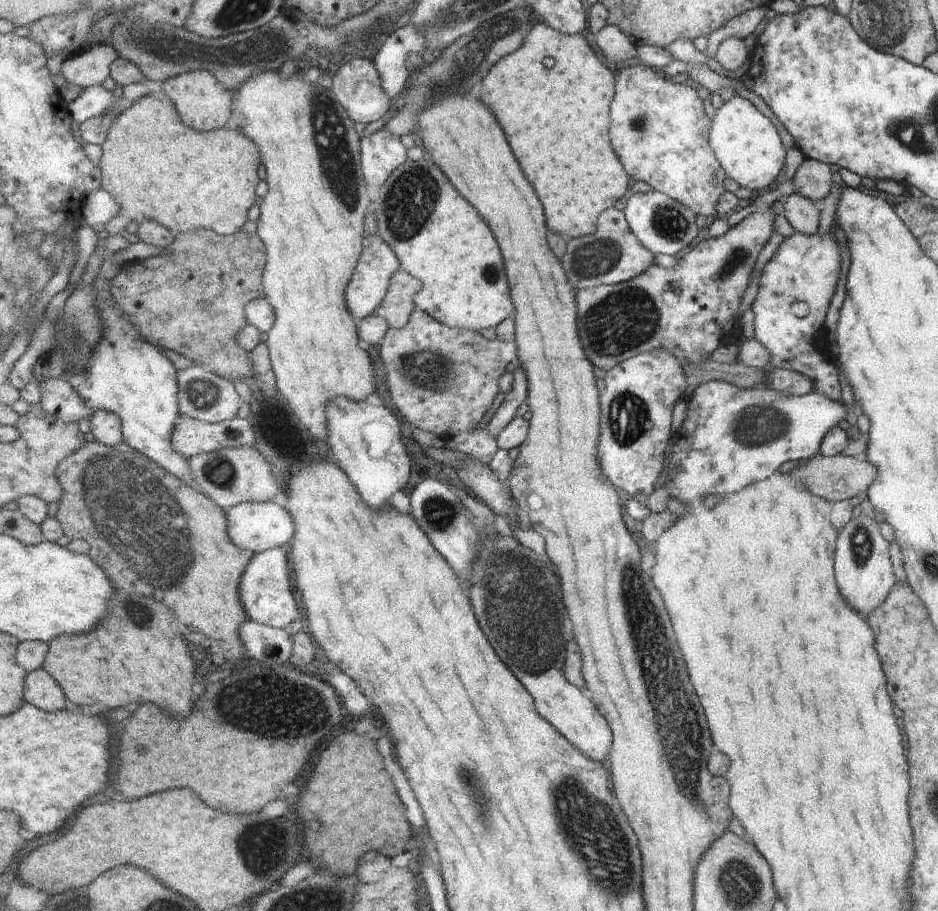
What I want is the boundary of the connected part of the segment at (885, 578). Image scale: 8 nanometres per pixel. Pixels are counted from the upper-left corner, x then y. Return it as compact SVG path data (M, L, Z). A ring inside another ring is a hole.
M860 514L857 518L851 518L836 533L835 582L841 596L861 614L861 618L865 618L869 610L873 610L873 606L881 604L887 598L889 590L895 584L895 578L889 560L888 542L873 519Z

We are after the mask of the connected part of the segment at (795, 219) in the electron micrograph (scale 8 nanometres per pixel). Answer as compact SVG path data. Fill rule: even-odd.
M792 193L782 201L783 217L795 233L815 235L819 228L820 212L810 199Z

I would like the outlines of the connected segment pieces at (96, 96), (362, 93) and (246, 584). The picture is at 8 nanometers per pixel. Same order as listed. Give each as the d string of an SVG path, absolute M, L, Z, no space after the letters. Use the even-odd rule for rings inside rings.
M103 86L85 87L77 100L68 103L68 109L74 120L79 123L85 122L89 118L111 116L111 114L115 120L127 106L128 104L122 96L120 100L117 100L117 96Z
M362 56L351 59L342 65L332 78L332 88L337 100L348 110L349 116L354 122L371 124L375 120L385 118L385 114L391 110L391 98L385 92L383 82L374 61Z
M285 548L269 549L255 554L241 578L240 597L247 616L261 624L287 629L291 622L301 618L298 600L295 600L295 592L291 586L289 556Z

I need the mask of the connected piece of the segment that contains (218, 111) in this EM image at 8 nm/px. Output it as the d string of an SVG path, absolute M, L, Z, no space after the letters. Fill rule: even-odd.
M196 70L177 75L163 83L164 92L169 100L176 104L181 120L195 130L207 132L207 130L221 130L227 126L231 112L233 111L233 94L229 87L219 82L213 74L206 70Z

